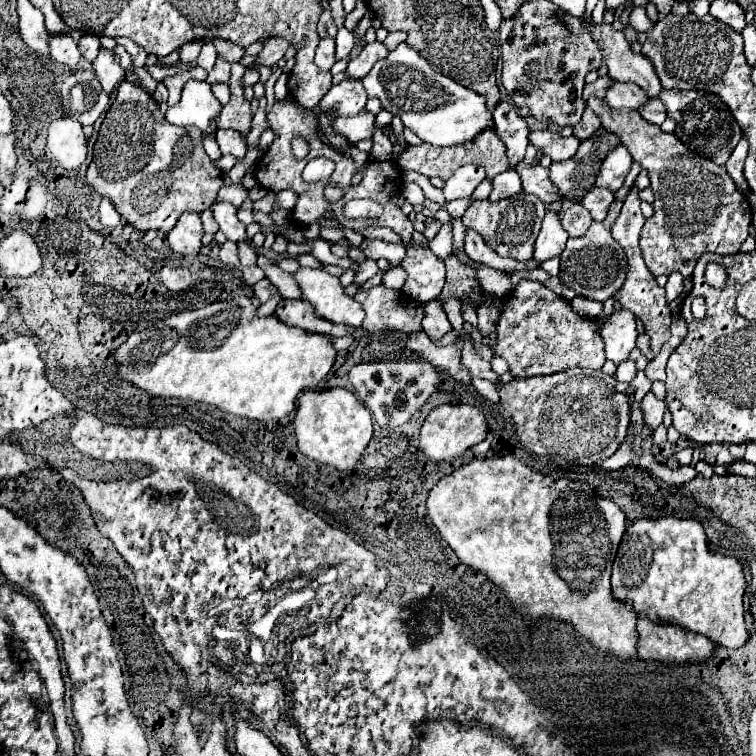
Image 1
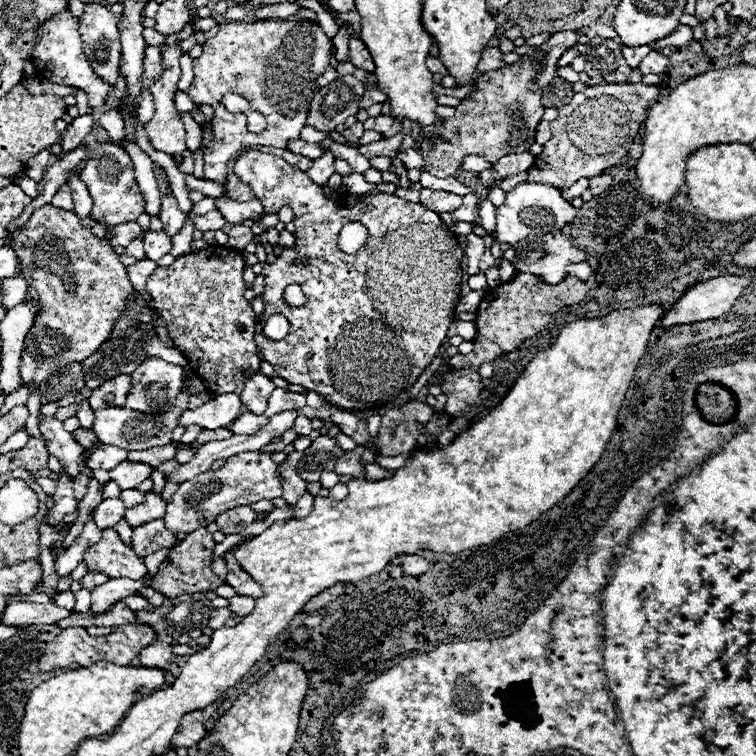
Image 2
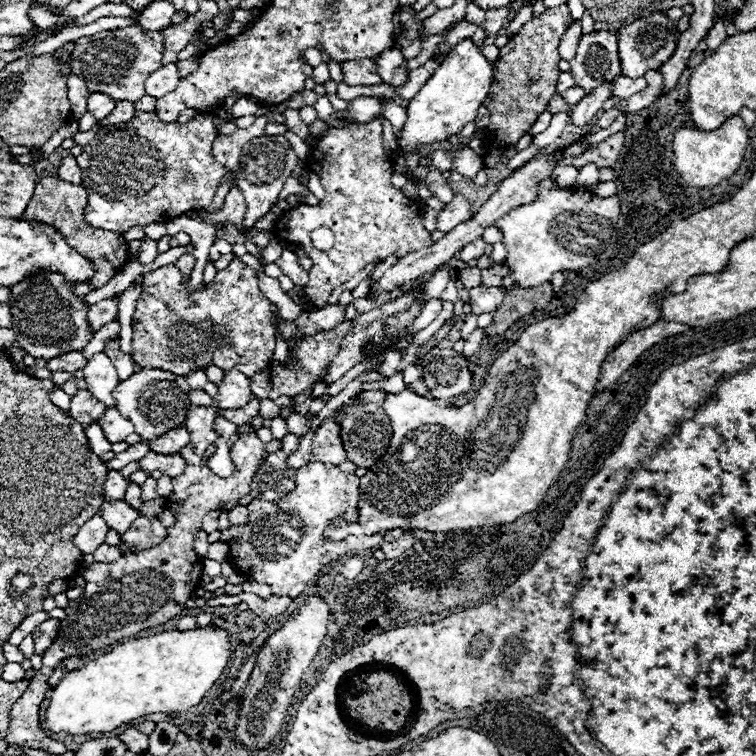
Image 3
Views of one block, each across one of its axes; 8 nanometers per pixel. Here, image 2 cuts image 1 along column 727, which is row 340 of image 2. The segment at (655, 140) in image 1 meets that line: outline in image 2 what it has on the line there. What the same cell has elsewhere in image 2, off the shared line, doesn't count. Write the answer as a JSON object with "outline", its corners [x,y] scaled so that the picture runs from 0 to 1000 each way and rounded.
{"outline":[[[280,323],[265,333],[235,339],[225,352],[209,354],[193,373],[193,384],[204,392],[214,429],[220,431],[233,463],[249,474],[251,489],[265,503],[270,503],[270,511],[283,524],[302,521],[302,519],[317,521],[325,500],[336,492],[344,492],[344,481],[347,481],[341,458],[336,452],[336,439],[339,439],[336,431],[341,421],[333,413],[331,399],[323,397],[323,384],[325,384],[325,376],[320,370],[323,354],[325,349],[317,333],[304,331],[299,325]]]}

